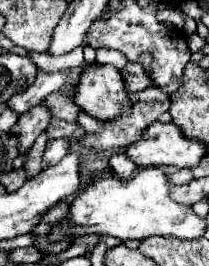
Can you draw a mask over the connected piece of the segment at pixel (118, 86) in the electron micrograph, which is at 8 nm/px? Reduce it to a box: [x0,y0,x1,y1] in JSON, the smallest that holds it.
[73,66,131,122]

